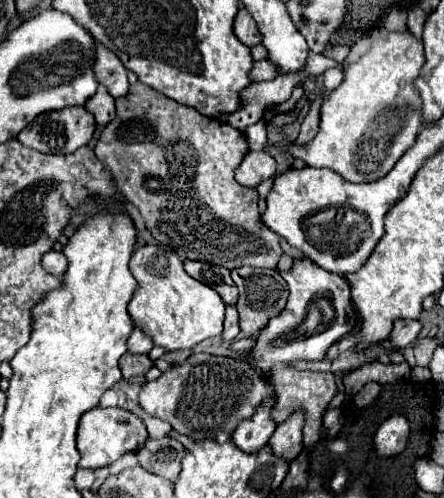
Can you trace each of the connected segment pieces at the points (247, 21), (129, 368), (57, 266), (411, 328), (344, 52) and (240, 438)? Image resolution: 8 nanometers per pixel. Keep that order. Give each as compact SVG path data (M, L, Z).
M242 8L238 14L236 14L236 20L234 20L234 34L238 36L238 40L242 44L246 44L248 48L256 46L262 42L262 34L254 22L254 18Z
M126 352L120 358L120 370L122 370L124 378L144 376L152 366L154 366L154 362L148 358L148 354L130 354L130 352Z
M50 250L44 258L42 258L42 264L46 266L46 270L50 270L50 274L54 276L62 276L68 268L68 260L62 252L56 252L56 250Z
M398 320L394 324L394 334L390 336L390 340L396 348L406 348L416 342L420 330L422 330L422 324L418 320Z
M328 46L328 48L324 50L324 54L326 54L328 58L332 58L332 60L336 60L336 62L344 62L344 58L348 56L348 52L350 52L348 46Z
M272 398L266 400L258 412L246 420L246 422L240 422L240 426L234 430L232 434L232 442L246 454L252 454L252 452L260 452L266 442L270 440L270 434L274 432L276 424L274 420L270 418L270 410L272 410Z

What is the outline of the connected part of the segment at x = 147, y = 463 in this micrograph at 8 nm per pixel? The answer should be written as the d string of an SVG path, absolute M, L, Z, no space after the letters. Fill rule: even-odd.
M164 436L160 440L150 438L136 450L136 458L142 468L168 478L170 482L178 480L180 460L184 458L184 454L186 448L170 436Z

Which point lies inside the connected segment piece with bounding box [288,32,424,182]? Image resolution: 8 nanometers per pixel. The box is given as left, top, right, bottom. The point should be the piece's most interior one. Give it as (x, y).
(368, 122)

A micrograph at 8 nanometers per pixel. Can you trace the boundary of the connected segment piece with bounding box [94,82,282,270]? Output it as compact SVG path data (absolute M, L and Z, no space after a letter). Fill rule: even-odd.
M136 82L124 98L116 100L116 118L102 130L94 152L112 172L118 192L140 210L148 232L182 260L202 260L226 266L228 270L238 266L276 268L282 256L280 238L260 222L258 192L234 180L234 170L246 156L248 142L244 134L228 122L202 116L198 110L182 106L164 94L158 94L158 90ZM162 210L170 212L170 226L158 226Z

